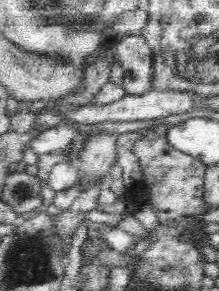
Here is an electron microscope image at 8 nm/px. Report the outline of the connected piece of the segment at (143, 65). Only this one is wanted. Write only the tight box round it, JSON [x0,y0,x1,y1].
[118,34,155,95]

